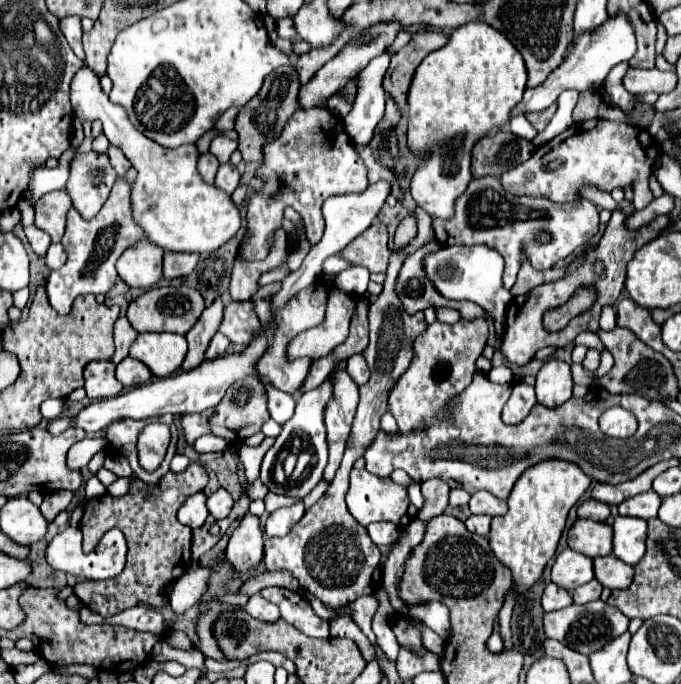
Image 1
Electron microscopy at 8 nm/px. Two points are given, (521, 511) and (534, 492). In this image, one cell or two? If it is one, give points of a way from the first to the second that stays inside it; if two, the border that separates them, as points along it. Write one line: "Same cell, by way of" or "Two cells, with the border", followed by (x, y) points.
Same cell, by way of (526, 500)

